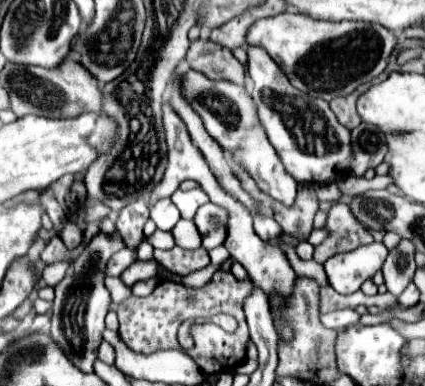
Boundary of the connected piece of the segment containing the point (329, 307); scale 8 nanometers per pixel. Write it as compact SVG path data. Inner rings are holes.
M329 285L319 291L319 313L329 313L337 309L357 309L359 305L375 305L373 297L363 295L363 291L355 291L351 295L339 295Z

